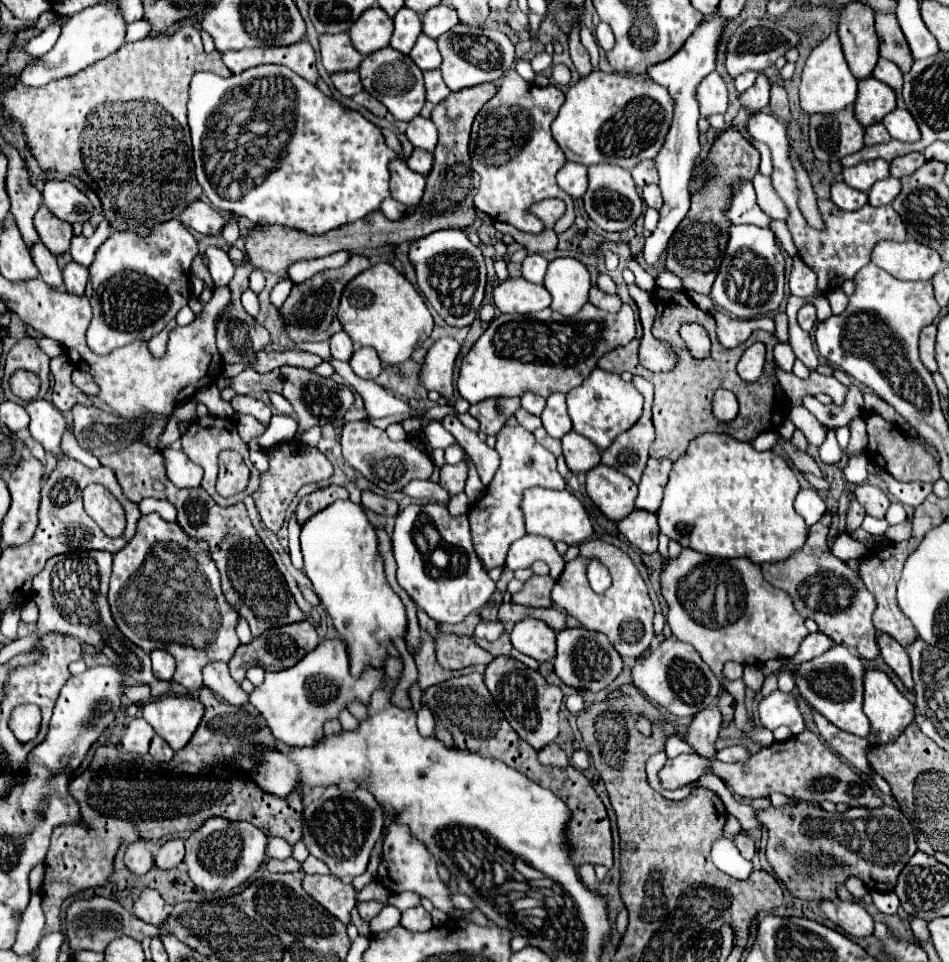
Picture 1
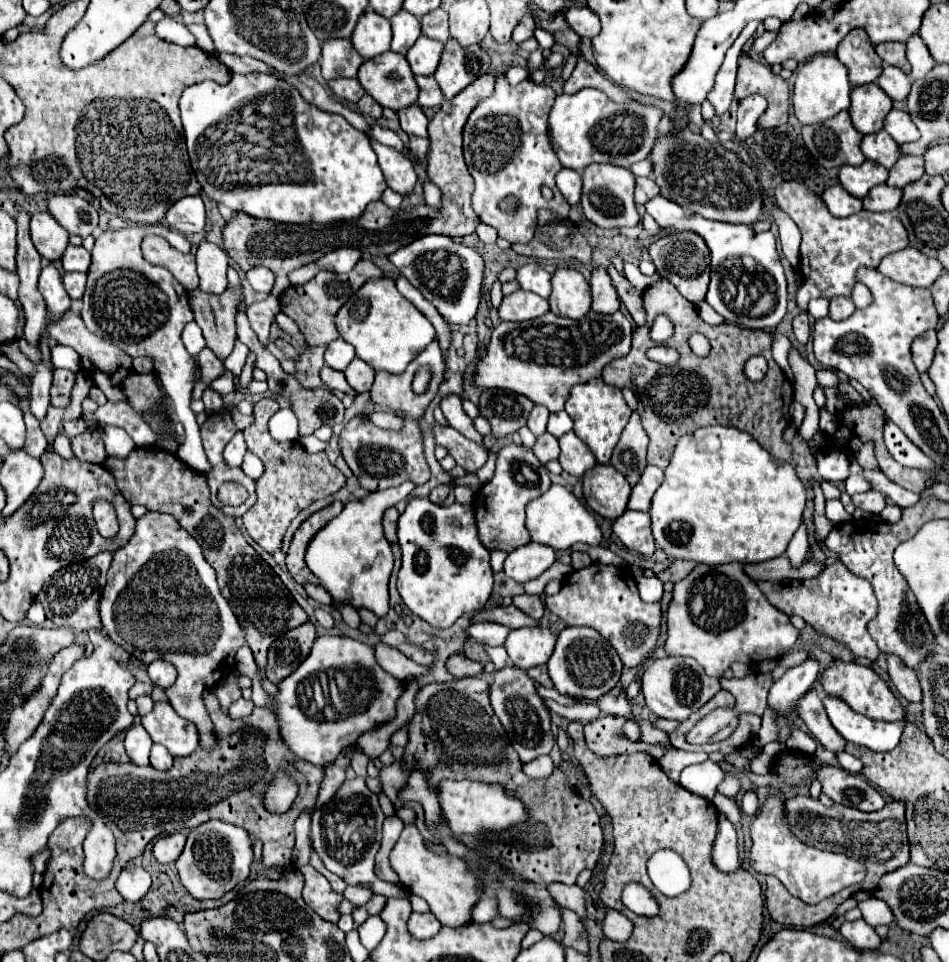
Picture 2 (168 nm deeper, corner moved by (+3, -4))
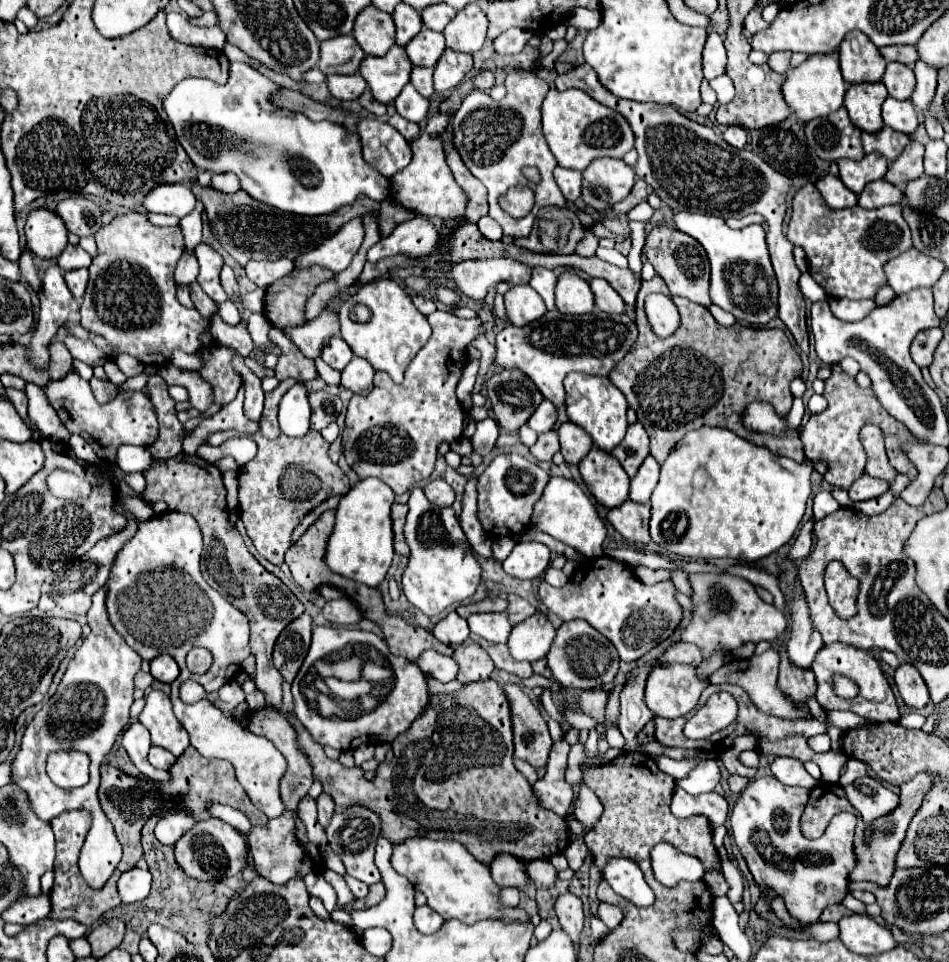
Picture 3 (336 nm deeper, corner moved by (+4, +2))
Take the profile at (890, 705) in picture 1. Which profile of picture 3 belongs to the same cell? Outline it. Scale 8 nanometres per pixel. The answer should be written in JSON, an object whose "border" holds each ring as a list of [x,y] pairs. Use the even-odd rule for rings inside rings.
{"border":[[[843,642],[825,644],[819,650],[819,656],[815,656],[811,668],[813,668],[815,680],[817,680],[815,698],[823,708],[827,708],[827,710],[851,710],[869,722],[897,722],[899,720],[899,710],[897,710],[893,690],[891,690],[887,678],[883,676],[879,660],[873,654],[869,654],[867,650],[861,650],[861,648],[855,648],[851,644],[843,644]],[[835,672],[845,674],[859,684],[859,696],[857,698],[841,700],[833,694],[833,674]]]}

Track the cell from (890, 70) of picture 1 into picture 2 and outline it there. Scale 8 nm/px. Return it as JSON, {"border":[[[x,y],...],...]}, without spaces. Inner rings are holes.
{"border":[[[884,66],[884,70],[882,70],[880,78],[876,80],[876,84],[880,84],[880,88],[884,88],[886,94],[892,100],[906,100],[908,92],[910,92],[908,76],[896,66]]]}

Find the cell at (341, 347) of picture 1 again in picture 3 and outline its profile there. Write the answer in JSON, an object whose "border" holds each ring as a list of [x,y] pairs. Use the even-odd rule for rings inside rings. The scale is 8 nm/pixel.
{"border":[[[333,336],[333,340],[329,340],[323,346],[323,354],[321,358],[335,370],[343,370],[351,360],[353,360],[353,352],[347,346],[347,342],[341,336]]]}

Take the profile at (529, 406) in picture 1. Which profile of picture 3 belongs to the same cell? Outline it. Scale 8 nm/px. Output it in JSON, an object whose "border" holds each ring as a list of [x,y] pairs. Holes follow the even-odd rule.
{"border":[[[543,400],[539,404],[539,408],[533,412],[533,416],[529,418],[527,424],[537,434],[543,434],[547,430],[553,430],[555,428],[555,422],[557,422],[557,408],[549,400]]]}

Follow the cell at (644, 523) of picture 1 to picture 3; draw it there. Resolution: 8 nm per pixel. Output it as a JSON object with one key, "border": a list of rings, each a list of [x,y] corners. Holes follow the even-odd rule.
{"border":[[[627,500],[619,508],[611,508],[607,514],[607,520],[613,524],[613,528],[635,544],[649,544],[649,504],[637,504],[633,500]]]}

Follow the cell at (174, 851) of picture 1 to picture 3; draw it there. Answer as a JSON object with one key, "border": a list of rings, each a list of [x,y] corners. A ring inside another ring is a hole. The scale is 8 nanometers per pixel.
{"border":[[[175,812],[175,814],[165,814],[157,826],[155,826],[155,836],[161,844],[175,844],[191,826],[195,824],[195,818],[191,814],[181,814],[181,812]]]}

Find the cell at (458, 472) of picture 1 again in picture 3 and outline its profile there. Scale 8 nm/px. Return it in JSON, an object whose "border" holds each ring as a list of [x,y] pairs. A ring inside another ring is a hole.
{"border":[[[433,480],[433,482],[429,482],[429,484],[423,488],[423,492],[425,492],[425,496],[429,498],[429,502],[435,504],[435,506],[451,506],[453,500],[455,500],[453,488],[451,488],[447,482],[443,482],[443,480]]]}

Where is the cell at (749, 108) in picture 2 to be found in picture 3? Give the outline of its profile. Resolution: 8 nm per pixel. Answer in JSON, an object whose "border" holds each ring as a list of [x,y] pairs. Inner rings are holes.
{"border":[[[729,126],[729,128],[723,132],[723,140],[725,140],[727,144],[731,144],[733,148],[743,150],[745,144],[747,144],[747,130],[741,128],[741,126]]]}

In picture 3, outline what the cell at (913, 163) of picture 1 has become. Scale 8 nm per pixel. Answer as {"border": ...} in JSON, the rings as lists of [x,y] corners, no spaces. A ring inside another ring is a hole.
{"border":[[[911,142],[901,152],[901,156],[893,164],[889,164],[885,178],[895,186],[905,186],[907,182],[923,176],[923,152],[923,144]]]}

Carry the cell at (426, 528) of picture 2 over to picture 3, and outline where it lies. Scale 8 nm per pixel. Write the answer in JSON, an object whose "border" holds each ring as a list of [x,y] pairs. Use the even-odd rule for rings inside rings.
{"border":[[[419,486],[411,490],[405,538],[411,548],[411,556],[403,574],[403,594],[423,614],[437,616],[449,604],[459,604],[477,590],[481,582],[481,566],[459,526],[455,510],[433,506]]]}

